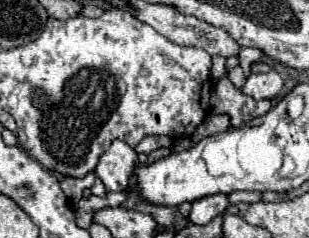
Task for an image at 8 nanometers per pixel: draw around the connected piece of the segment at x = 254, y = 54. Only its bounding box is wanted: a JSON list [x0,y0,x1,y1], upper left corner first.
[238,48,264,76]

